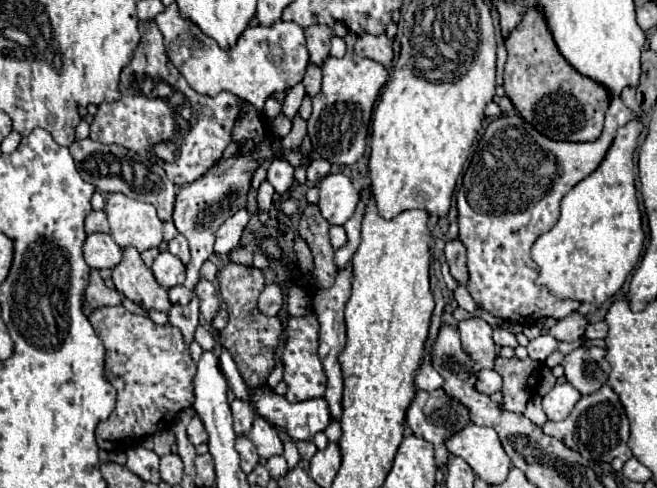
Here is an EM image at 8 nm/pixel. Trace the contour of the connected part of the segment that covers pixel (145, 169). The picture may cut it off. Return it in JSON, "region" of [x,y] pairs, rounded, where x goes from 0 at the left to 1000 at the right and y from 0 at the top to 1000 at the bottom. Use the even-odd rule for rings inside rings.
{"region":[[[125,285],[113,289],[107,297],[107,318],[116,330],[116,346],[131,371],[140,371],[149,391],[155,395],[189,395],[201,408],[210,412],[225,412],[228,420],[237,424],[240,445],[247,453],[262,453],[262,432],[265,432],[265,408],[268,408],[268,379],[253,363],[250,346],[244,338],[228,334],[222,322],[201,314],[189,301],[180,297],[158,297],[146,293],[140,285]]]}

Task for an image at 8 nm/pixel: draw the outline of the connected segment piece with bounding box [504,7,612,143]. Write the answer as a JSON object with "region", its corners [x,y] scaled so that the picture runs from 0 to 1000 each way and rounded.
{"region":[[[807,14],[791,51],[770,76],[770,105],[767,186],[801,252],[843,289],[889,293],[913,281],[919,236],[932,203],[928,186],[904,162],[880,150],[855,117],[819,14]]]}

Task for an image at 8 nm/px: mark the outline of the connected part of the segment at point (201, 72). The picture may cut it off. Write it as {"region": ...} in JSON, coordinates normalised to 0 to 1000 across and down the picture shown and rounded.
{"region":[[[262,6],[240,35],[237,51],[250,72],[250,96],[259,125],[280,154],[286,174],[307,195],[332,195],[335,186],[350,186],[374,207],[381,207],[396,232],[402,223],[402,207],[426,186],[441,182],[457,170],[463,158],[463,141],[469,133],[469,100],[463,64],[451,47],[423,43],[414,55],[399,51],[376,55],[359,92],[347,105],[338,105],[332,88],[307,68],[307,59],[280,39],[271,23],[271,10]]]}

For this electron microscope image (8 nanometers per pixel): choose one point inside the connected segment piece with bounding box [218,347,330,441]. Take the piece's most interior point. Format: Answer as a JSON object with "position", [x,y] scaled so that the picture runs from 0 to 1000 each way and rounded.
{"position":[458,863]}

